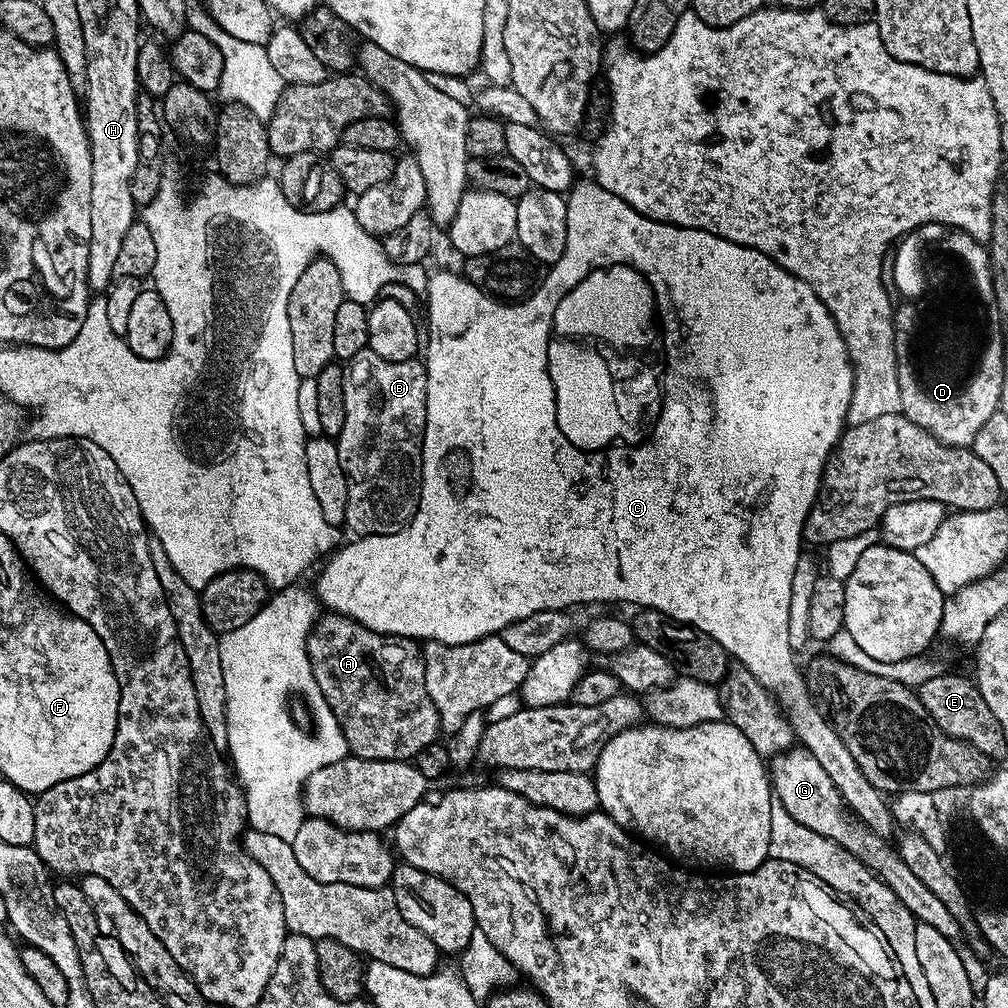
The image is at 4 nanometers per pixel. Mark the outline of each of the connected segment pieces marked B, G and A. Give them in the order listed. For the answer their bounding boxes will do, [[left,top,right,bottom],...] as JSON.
[[336,347,428,537],[770,746,961,941],[308,614,441,761]]

